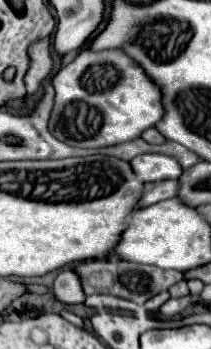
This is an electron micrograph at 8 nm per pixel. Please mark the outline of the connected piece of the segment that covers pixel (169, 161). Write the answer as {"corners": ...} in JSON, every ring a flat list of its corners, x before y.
{"corners":[[147,153,147,155,137,155,131,159,133,173,143,181,143,183,155,183,155,181,165,181,165,179,179,179,183,169,173,157,159,155,159,153]]}

